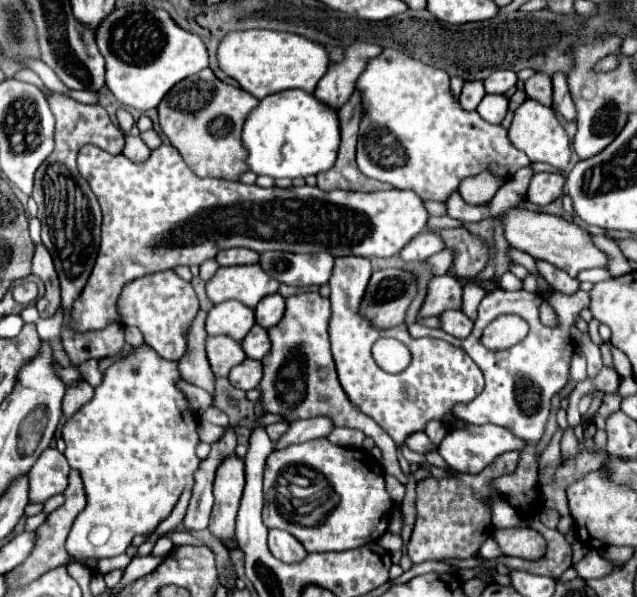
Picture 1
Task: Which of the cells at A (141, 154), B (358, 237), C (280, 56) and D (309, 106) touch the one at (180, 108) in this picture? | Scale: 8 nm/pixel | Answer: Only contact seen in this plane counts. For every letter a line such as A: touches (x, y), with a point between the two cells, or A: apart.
A: apart
B: touches (197, 174)
C: touches (250, 92)
D: touches (242, 139)

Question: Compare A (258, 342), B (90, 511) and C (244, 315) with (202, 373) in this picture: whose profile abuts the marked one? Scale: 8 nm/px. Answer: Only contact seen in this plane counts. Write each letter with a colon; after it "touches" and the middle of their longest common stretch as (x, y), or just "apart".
A: apart
B: touches (178, 370)
C: touches (205, 325)

